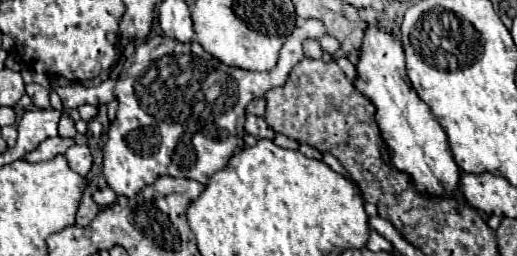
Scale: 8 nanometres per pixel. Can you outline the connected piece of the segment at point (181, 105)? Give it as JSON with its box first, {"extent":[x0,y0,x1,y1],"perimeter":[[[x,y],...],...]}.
{"extent":[102,18,326,196],"perimeter":[[[316,18],[306,20],[300,28],[296,28],[296,30],[286,38],[286,42],[284,42],[284,46],[282,46],[282,50],[280,50],[280,58],[278,58],[276,66],[274,66],[272,70],[268,70],[268,72],[248,72],[248,70],[242,70],[242,68],[230,68],[230,66],[226,66],[226,64],[220,66],[220,62],[218,62],[214,56],[210,56],[198,42],[180,44],[180,42],[168,38],[168,36],[156,36],[156,38],[150,38],[150,40],[146,40],[144,44],[136,46],[136,54],[134,54],[132,62],[128,62],[128,64],[124,66],[124,70],[122,70],[118,82],[116,82],[116,88],[114,88],[114,94],[118,96],[120,106],[118,106],[118,112],[116,112],[116,120],[110,124],[110,130],[108,130],[108,142],[106,142],[106,148],[104,148],[104,166],[102,166],[102,172],[104,172],[104,178],[106,178],[108,186],[110,186],[116,194],[134,196],[134,194],[138,194],[146,184],[152,184],[152,182],[154,182],[158,176],[162,176],[162,174],[168,174],[168,176],[174,176],[174,178],[190,178],[190,180],[196,180],[196,182],[200,182],[200,184],[208,184],[208,178],[210,178],[214,172],[222,170],[222,168],[228,164],[230,156],[238,150],[238,134],[244,130],[244,110],[246,110],[248,102],[254,100],[254,98],[264,96],[264,94],[266,94],[270,88],[274,88],[274,86],[282,86],[282,84],[286,82],[290,70],[304,58],[304,54],[302,54],[302,40],[306,40],[306,38],[320,38],[322,34],[326,34],[326,28],[324,28],[324,24],[322,24],[320,20],[316,20]]]}

